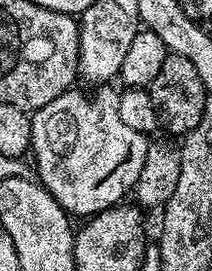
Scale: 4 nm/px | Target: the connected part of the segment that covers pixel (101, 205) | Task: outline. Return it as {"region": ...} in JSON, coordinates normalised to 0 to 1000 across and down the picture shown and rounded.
{"region":[[[509,306],[467,317],[439,358],[325,336],[146,421],[165,649],[344,804],[410,808],[571,753],[637,701],[689,590],[703,509],[627,483],[557,424],[566,343],[528,321]]]}

